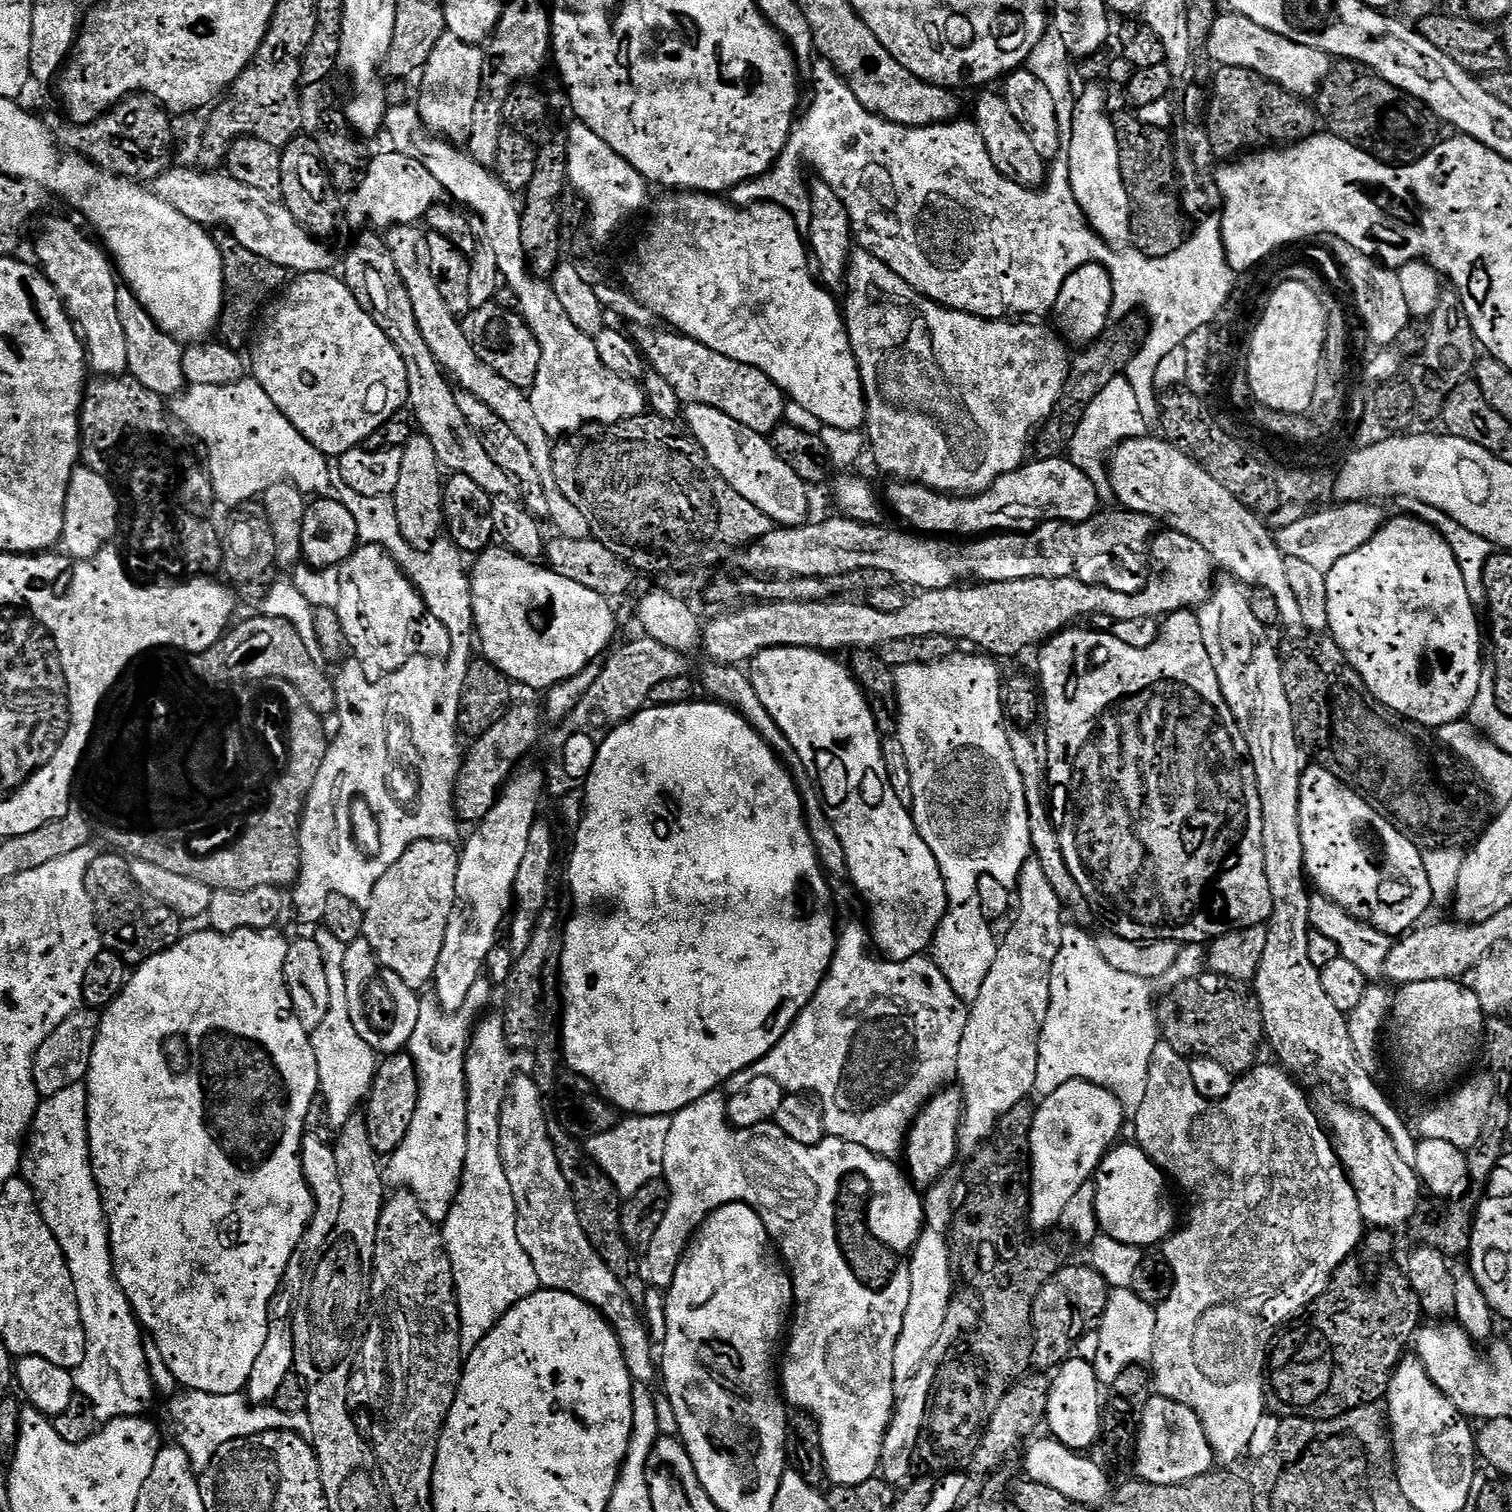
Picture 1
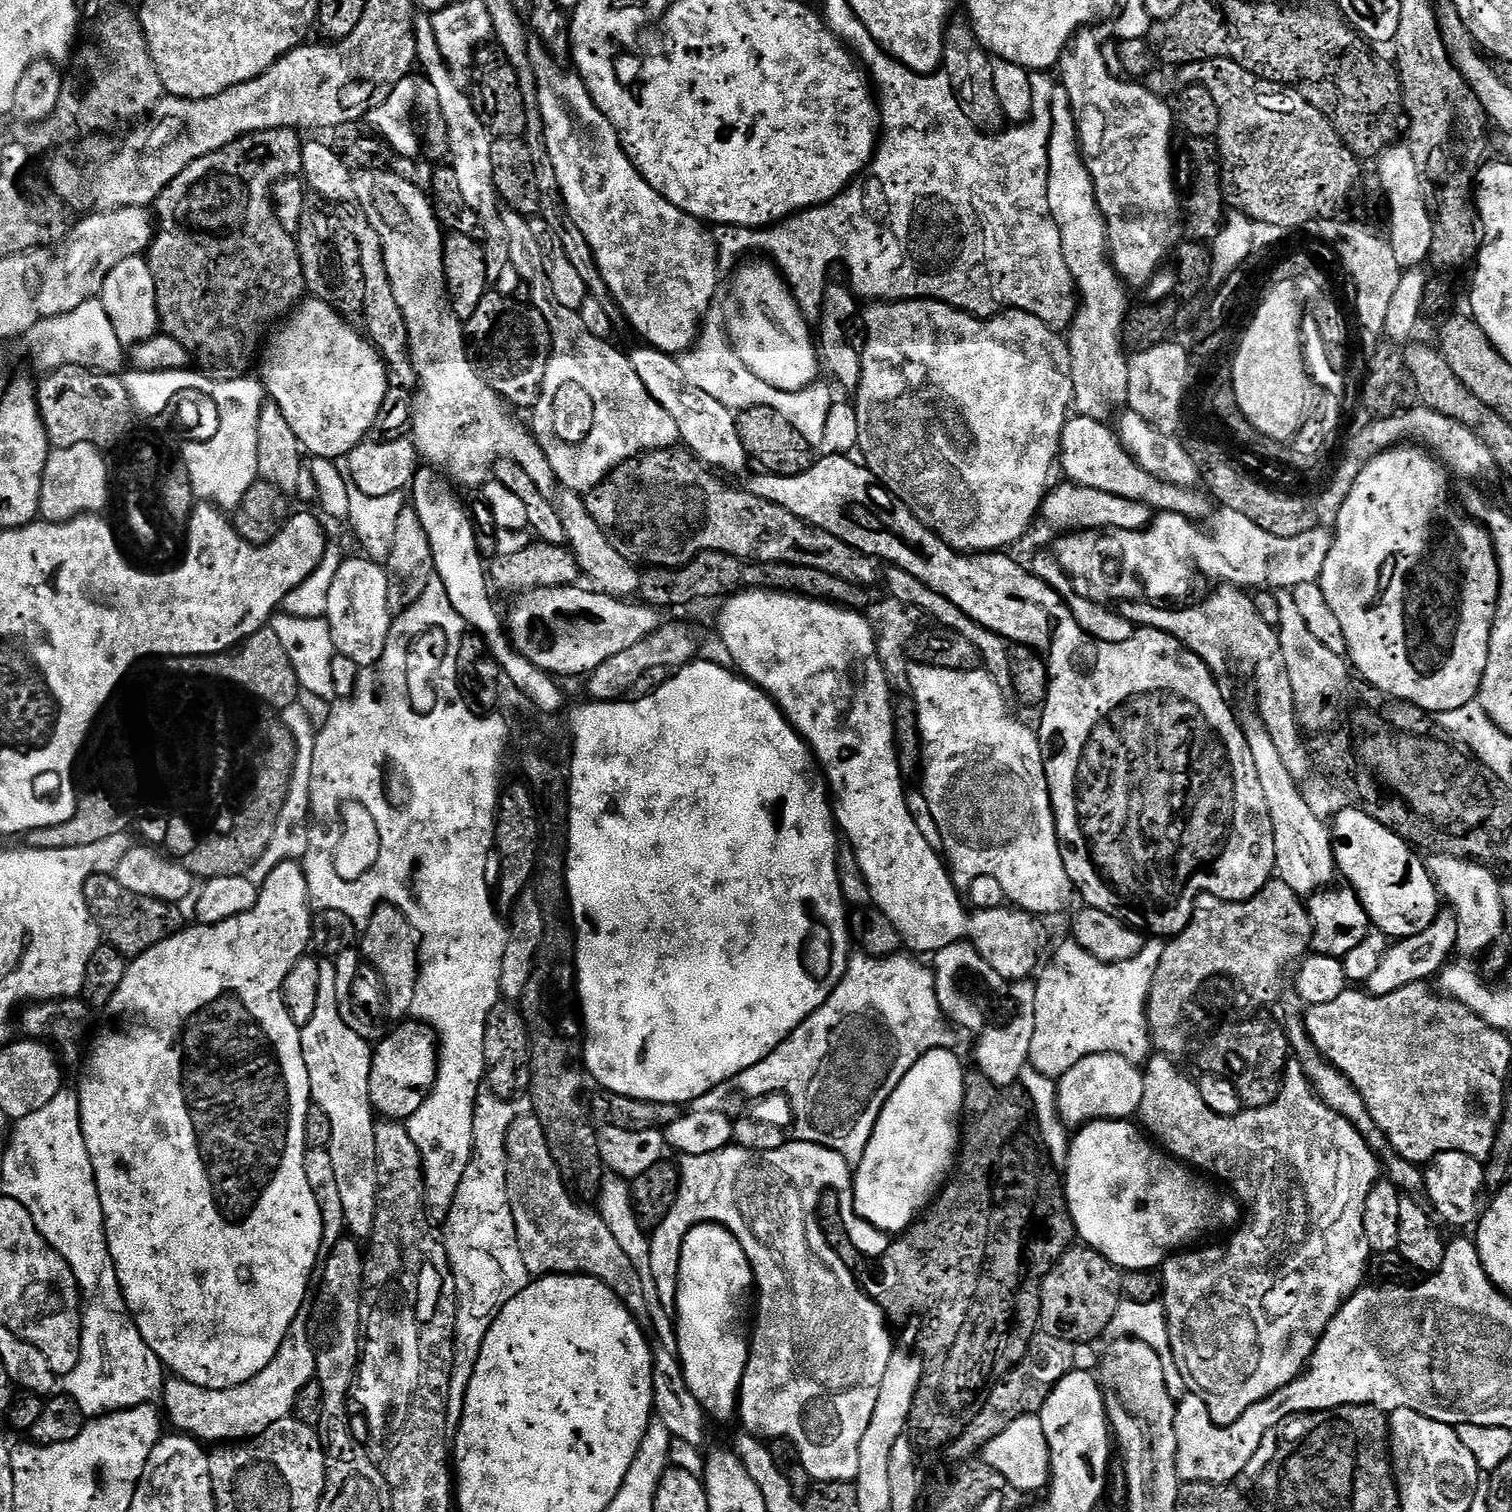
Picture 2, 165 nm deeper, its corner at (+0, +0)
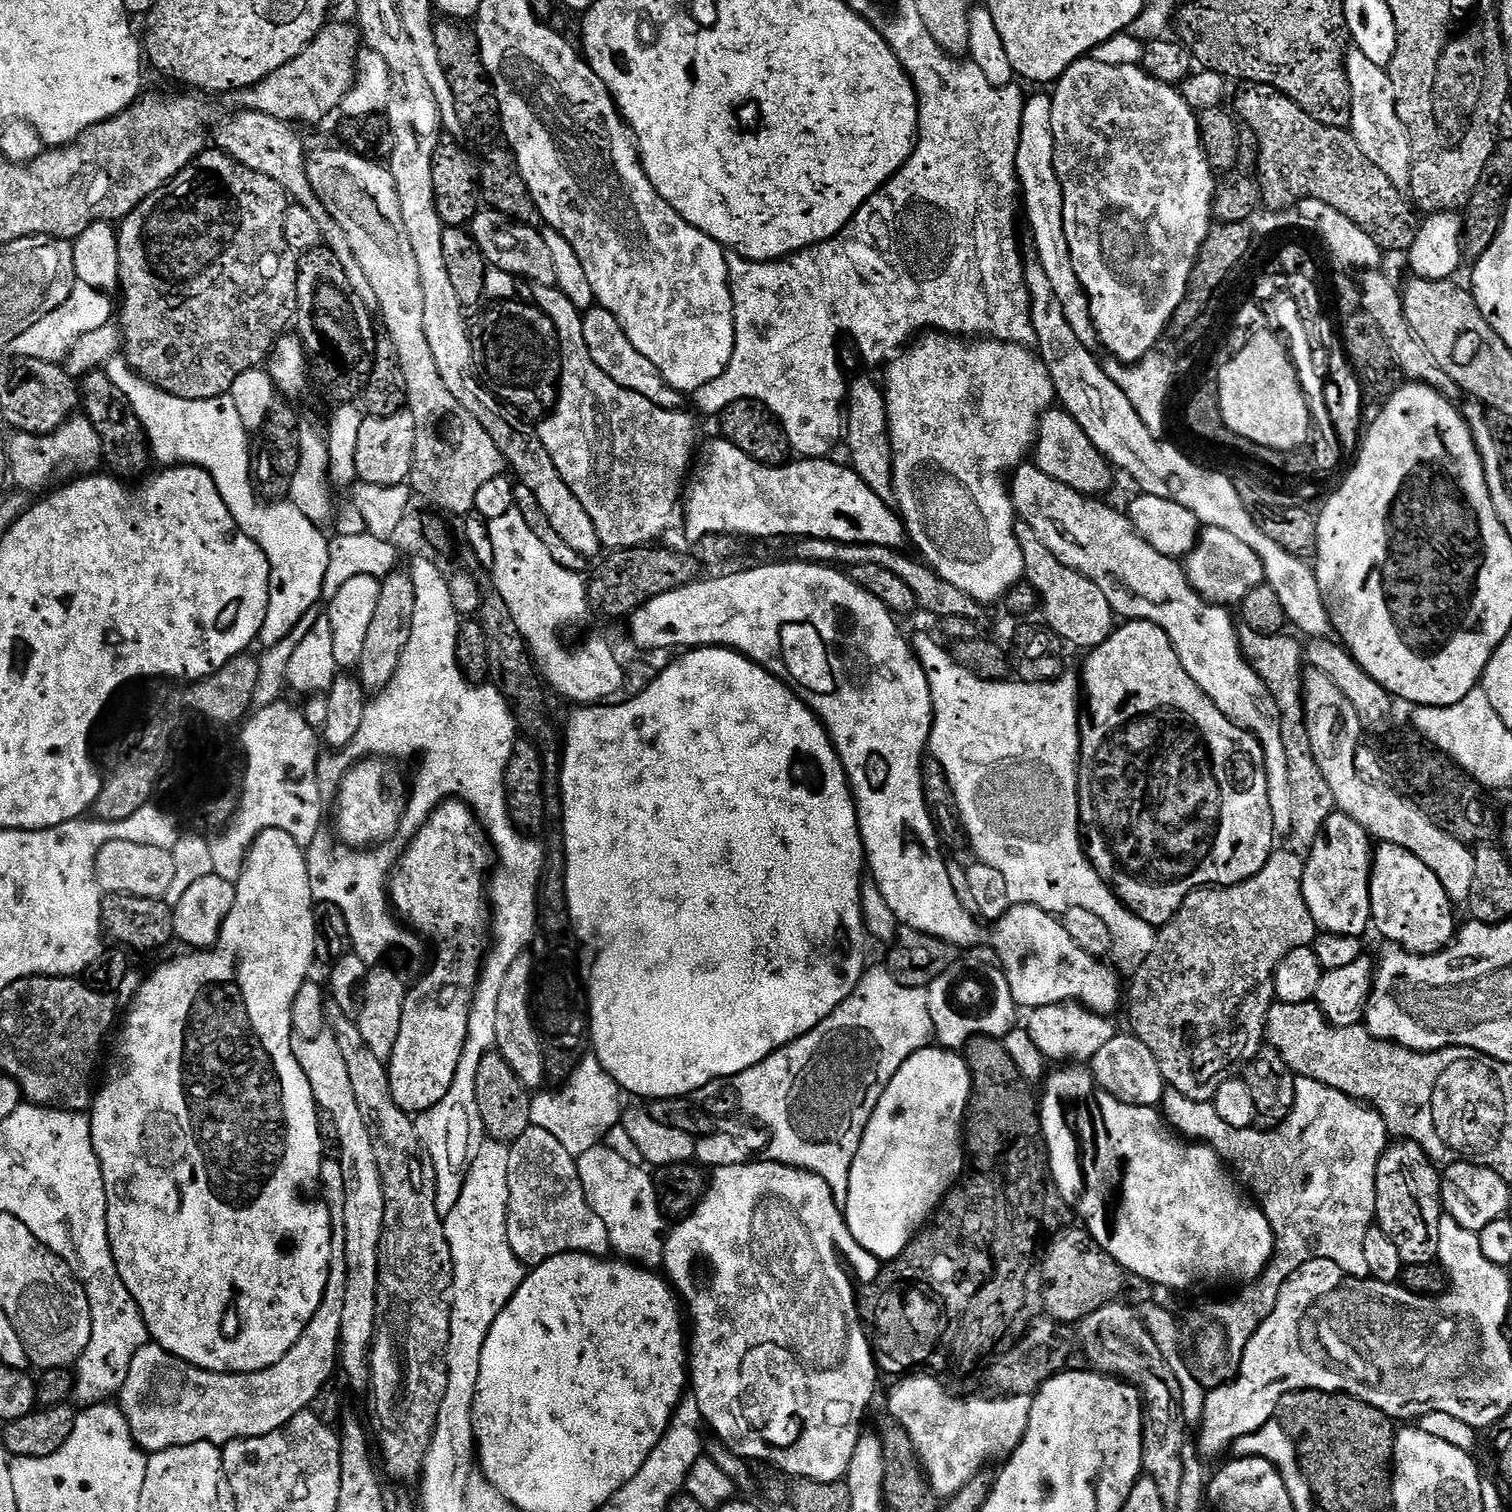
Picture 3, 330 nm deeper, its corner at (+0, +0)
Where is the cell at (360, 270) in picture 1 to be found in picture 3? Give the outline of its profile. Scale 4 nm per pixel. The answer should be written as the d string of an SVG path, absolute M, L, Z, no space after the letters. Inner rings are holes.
M241 111L236 115L240 116L226 121L217 132L215 129L215 147L219 151L233 156L239 164L250 170L258 170L262 174L274 178L279 184L283 184L293 197L311 197L313 190L312 185L308 183L304 140L292 129L295 127L289 121L279 120L270 114L262 114L261 112Z

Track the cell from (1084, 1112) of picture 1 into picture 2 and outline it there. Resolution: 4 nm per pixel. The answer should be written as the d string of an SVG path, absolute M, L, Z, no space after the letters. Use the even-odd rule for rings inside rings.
M1113 1052L1082 1058L1078 1066L1070 1066L1057 1083L1057 1110L1062 1123L1079 1130L1096 1120L1128 1120L1140 1111L1144 1072L1135 1060Z

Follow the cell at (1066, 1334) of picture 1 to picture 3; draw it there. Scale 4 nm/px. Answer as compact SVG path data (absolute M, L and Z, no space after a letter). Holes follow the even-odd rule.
M1075 1227L1061 1231L1055 1237L1057 1240L1049 1246L1048 1257L1042 1260L1042 1295L1047 1315L1073 1326L1079 1325L1079 1320L1087 1321L1107 1304L1119 1301L1126 1275L1124 1267L1104 1252L1089 1232L1083 1227Z

